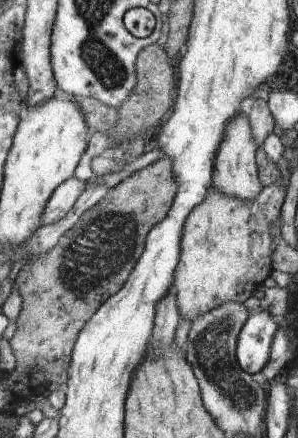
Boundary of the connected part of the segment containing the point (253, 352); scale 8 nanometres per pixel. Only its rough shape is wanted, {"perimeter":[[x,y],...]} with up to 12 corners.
{"perimeter":[[262,310],[246,322],[237,358],[259,376],[270,361],[278,320]]}

